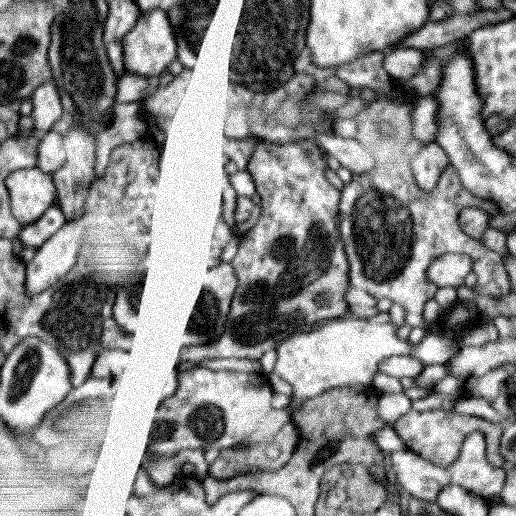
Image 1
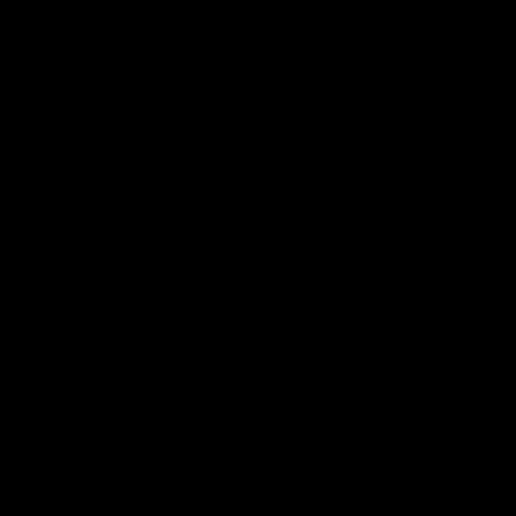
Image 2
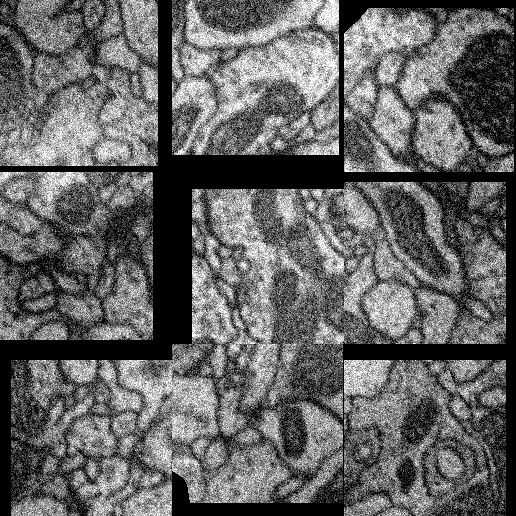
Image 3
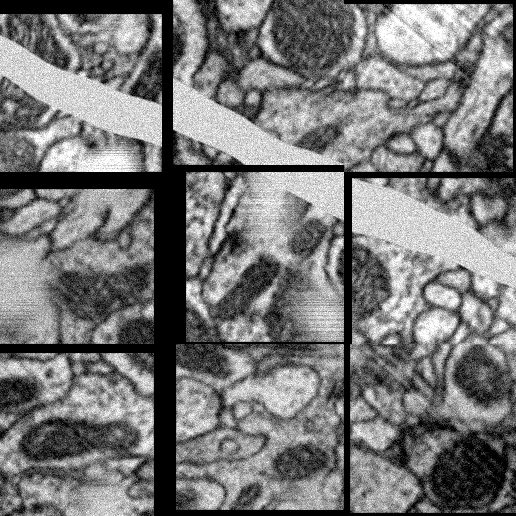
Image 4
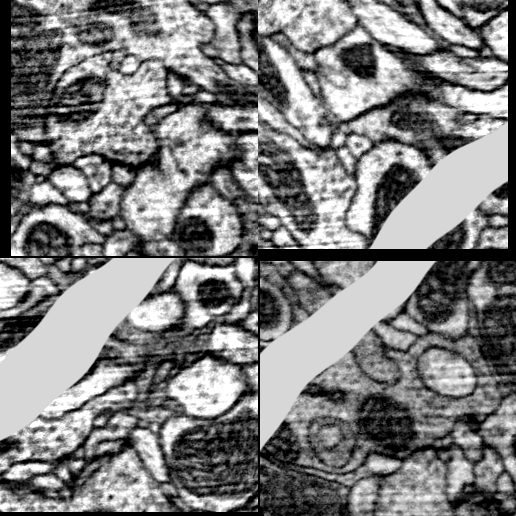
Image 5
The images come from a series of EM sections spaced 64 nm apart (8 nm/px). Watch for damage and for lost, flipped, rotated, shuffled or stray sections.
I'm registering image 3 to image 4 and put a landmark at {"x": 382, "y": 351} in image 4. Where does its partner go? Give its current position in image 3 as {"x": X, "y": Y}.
{"x": 65, "y": 413}

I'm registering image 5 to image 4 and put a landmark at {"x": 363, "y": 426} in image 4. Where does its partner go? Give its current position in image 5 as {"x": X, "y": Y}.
{"x": 458, "y": 453}

